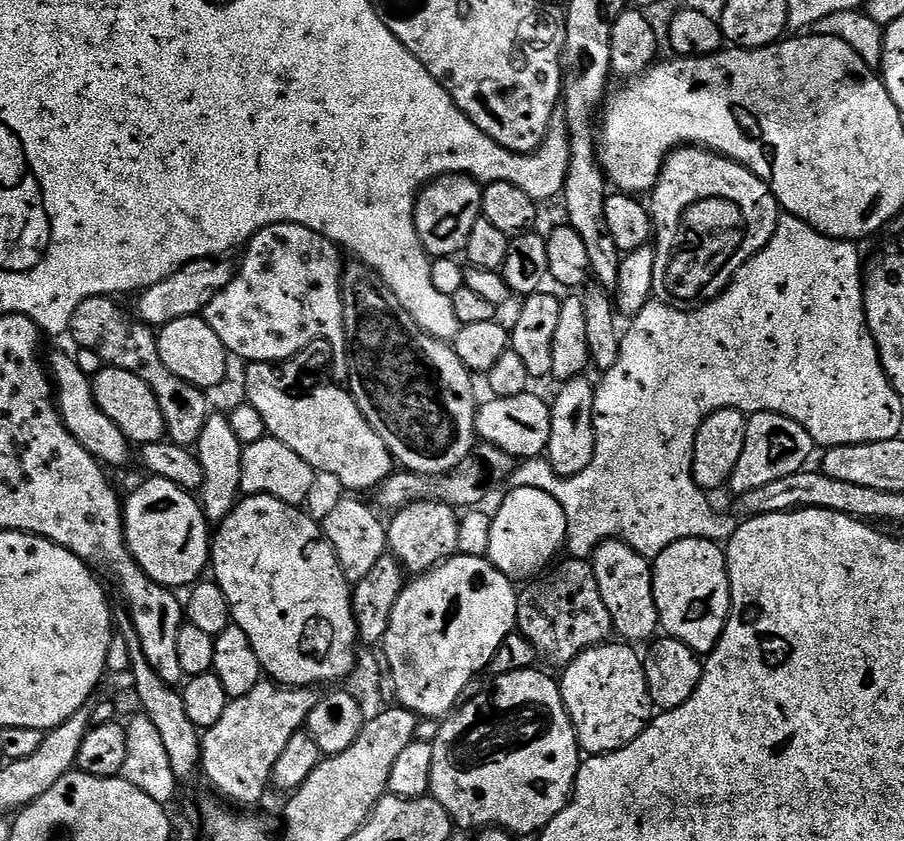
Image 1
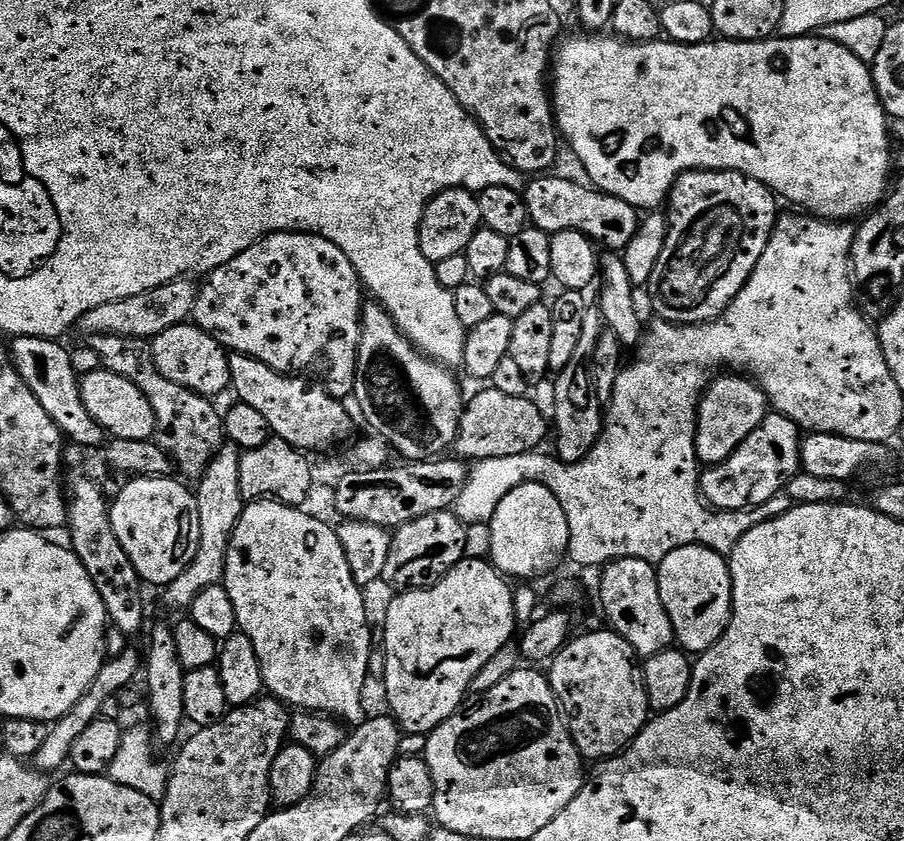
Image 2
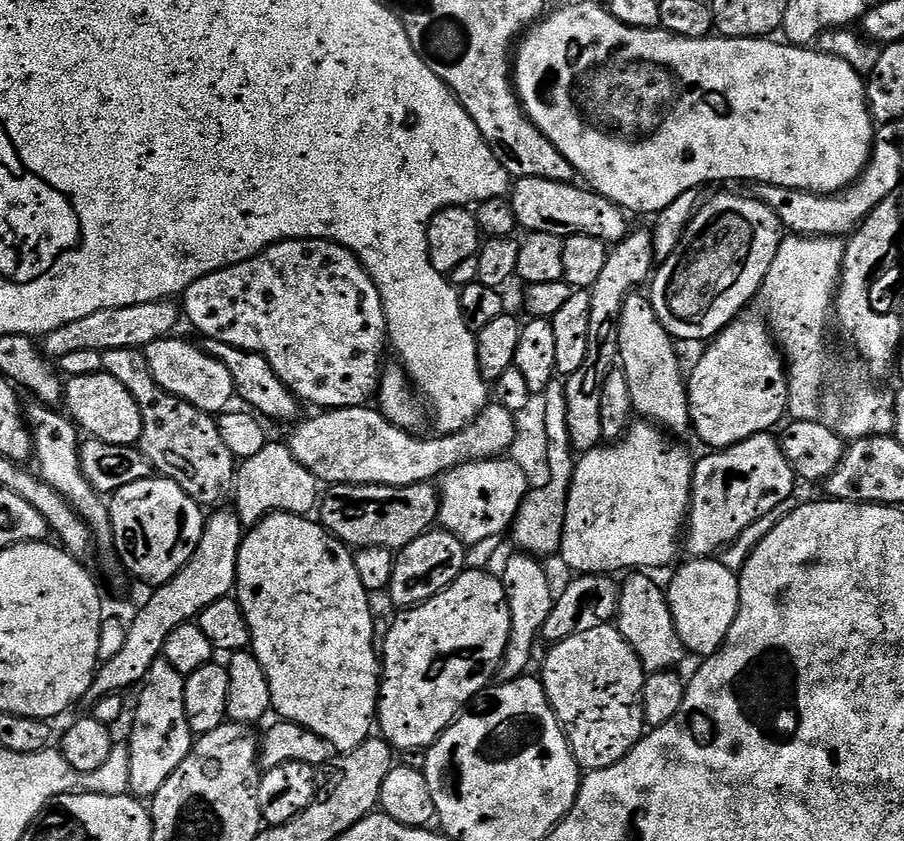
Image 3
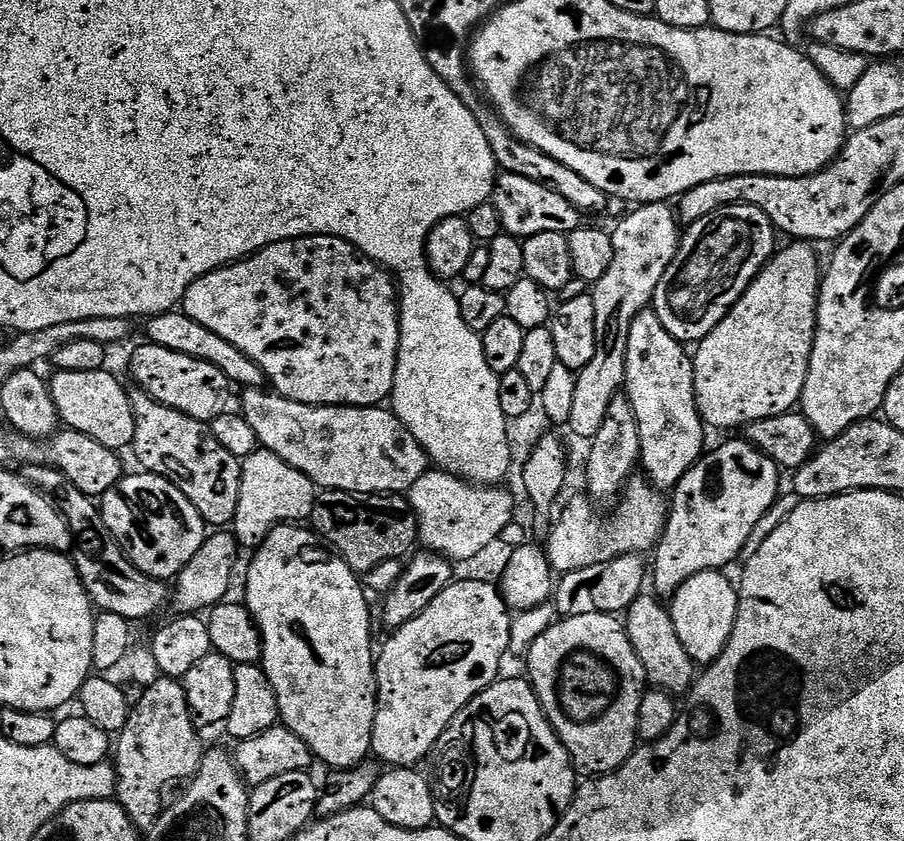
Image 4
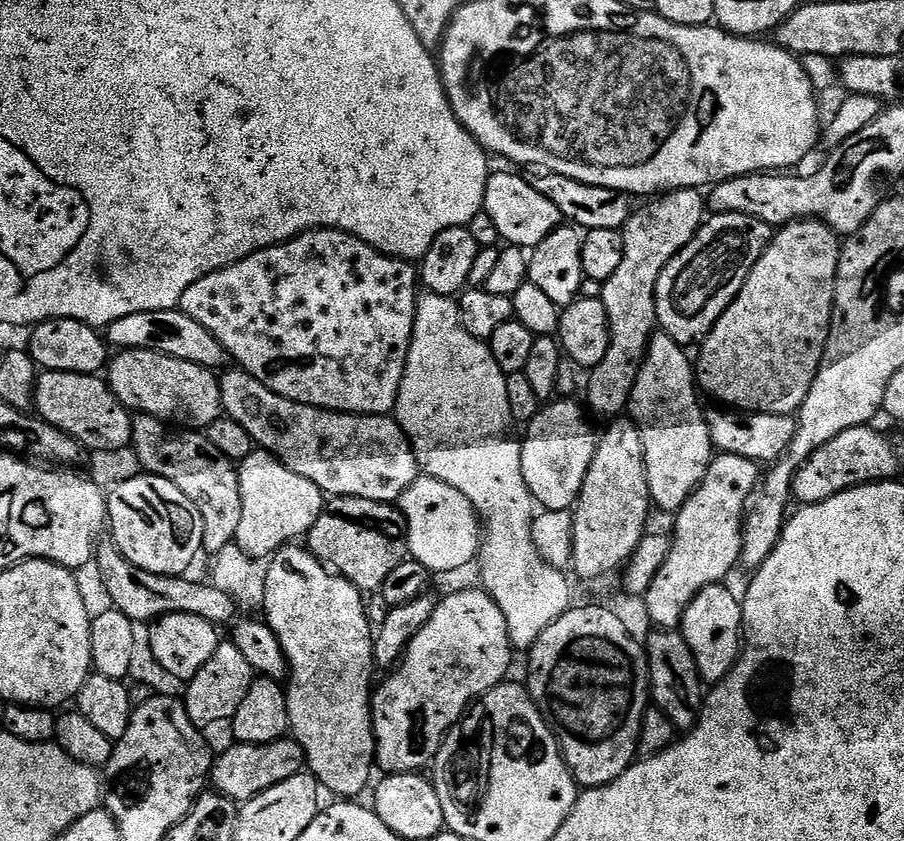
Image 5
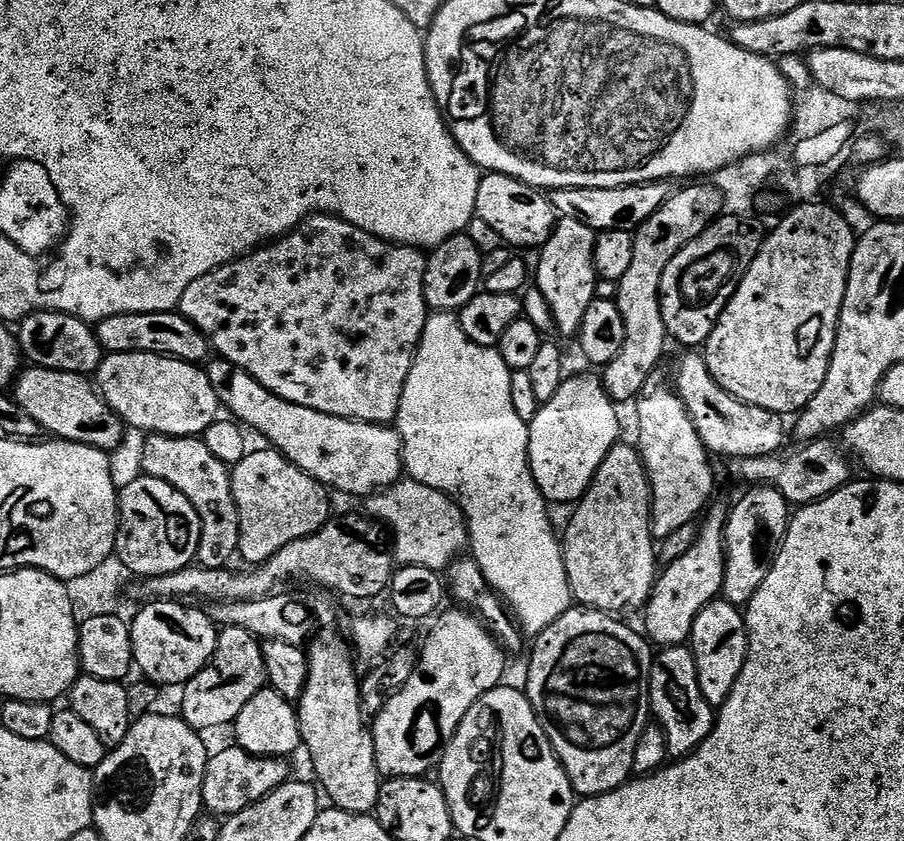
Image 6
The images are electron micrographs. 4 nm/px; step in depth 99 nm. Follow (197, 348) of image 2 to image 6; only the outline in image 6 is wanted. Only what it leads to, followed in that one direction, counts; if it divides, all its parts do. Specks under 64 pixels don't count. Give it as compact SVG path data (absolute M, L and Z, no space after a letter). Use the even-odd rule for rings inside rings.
M114 352L105 355L104 361L101 362L100 368L94 373L94 383L99 391L100 397L114 410L114 414L118 414L121 420L129 429L137 428L140 434L166 434L167 436L194 436L203 437L211 424L221 415L222 405L218 396L214 392L213 386L210 384L210 378L207 377L205 369L200 364L187 364L185 360L175 360L173 356L159 356L153 352Z

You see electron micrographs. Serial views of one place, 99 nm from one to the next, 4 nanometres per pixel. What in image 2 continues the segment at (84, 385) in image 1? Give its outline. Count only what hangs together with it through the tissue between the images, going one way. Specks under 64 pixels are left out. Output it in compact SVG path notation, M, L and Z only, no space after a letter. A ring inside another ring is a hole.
M41 336L15 337L10 344L12 365L18 370L22 382L30 386L34 398L42 402L42 410L46 410L46 414L54 418L61 433L71 443L73 440L77 444L73 444L77 449L96 447L99 449L106 440L105 430L102 426L98 426L98 422L94 422L94 418L90 418L86 402L82 402L80 377L76 375L72 365L71 351L67 347L64 349L60 343L59 339L47 340Z

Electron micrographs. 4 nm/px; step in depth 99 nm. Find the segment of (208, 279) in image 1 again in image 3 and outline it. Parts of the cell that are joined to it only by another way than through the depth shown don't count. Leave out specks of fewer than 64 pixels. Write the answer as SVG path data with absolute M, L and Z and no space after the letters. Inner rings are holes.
M175 299L142 302L138 306L122 306L114 310L98 310L98 314L89 314L75 322L66 322L66 326L58 326L58 330L49 332L43 337L42 351L49 360L58 362L66 358L66 354L75 354L78 350L103 353L127 348L143 350L150 346L150 342L169 339L175 333L172 331L179 320L182 320L182 308Z

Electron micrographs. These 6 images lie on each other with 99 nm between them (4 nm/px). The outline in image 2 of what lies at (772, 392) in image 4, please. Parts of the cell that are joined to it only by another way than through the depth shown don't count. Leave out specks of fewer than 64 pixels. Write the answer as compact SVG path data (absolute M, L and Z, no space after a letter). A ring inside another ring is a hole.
M721 374L709 384L700 399L700 411L696 414L696 453L701 465L715 466L726 462L754 430L769 415L770 405L766 394L755 382L743 374Z

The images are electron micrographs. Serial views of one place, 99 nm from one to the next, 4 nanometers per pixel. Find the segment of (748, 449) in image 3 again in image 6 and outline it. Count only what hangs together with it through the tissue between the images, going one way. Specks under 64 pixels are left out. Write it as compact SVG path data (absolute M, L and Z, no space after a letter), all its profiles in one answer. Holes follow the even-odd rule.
M709 507L706 515L699 521L700 533L694 546L690 546L690 550L686 550L682 558L667 565L657 575L652 596L642 609L645 628L643 631L653 645L660 648L679 648L687 645L692 639L694 618L711 600L717 599L723 593L725 519L725 509Z

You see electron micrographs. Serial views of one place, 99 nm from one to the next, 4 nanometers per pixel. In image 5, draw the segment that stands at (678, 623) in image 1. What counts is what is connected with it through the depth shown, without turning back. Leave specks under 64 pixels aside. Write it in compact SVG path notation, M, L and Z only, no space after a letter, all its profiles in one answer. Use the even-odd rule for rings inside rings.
M723 583L711 584L686 606L682 635L694 654L696 669L705 685L714 686L726 678L736 664L742 647L744 630L744 605L739 595L735 596Z

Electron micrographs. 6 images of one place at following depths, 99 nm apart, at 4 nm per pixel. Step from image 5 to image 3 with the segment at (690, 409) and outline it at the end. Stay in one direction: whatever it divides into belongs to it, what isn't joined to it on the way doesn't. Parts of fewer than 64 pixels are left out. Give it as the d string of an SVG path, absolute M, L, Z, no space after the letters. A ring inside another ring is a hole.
M634 291L626 302L622 302L618 326L618 364L626 378L626 386L630 386L632 411L637 417L669 433L687 433L692 419L688 409L686 372L680 369L680 356L676 353L674 337L664 329L658 314L654 314L651 299L645 293L643 296L642 292Z

